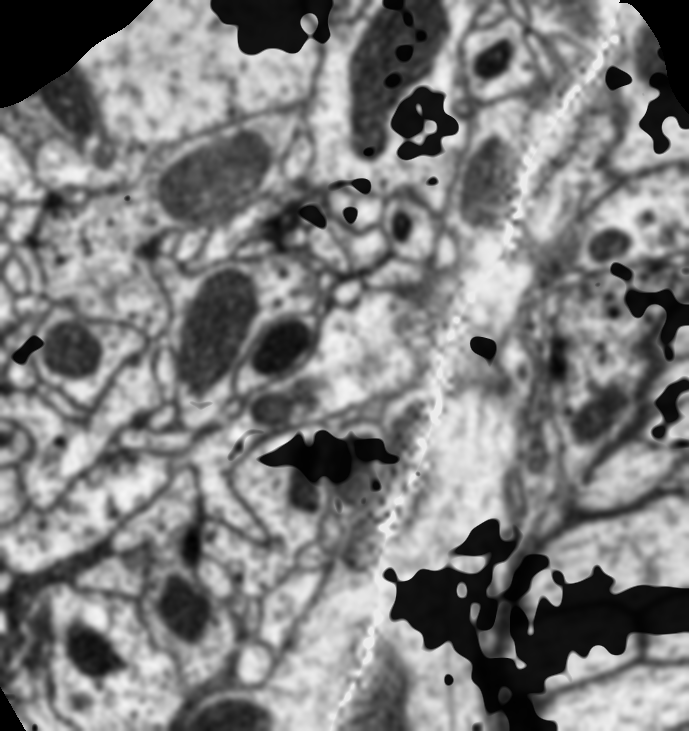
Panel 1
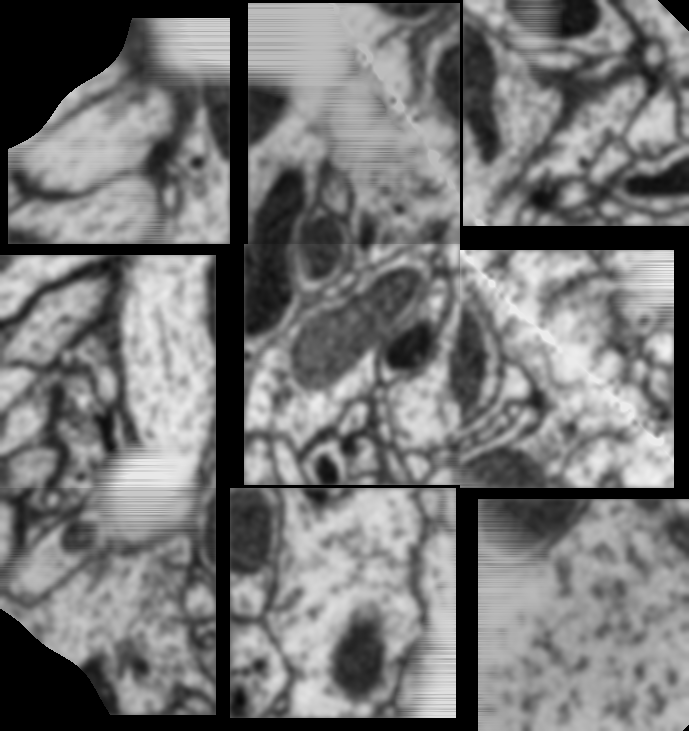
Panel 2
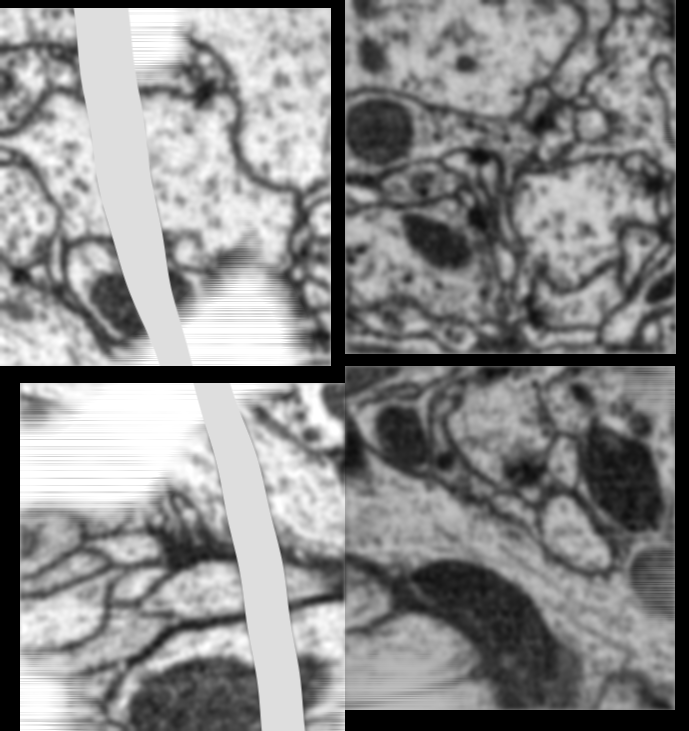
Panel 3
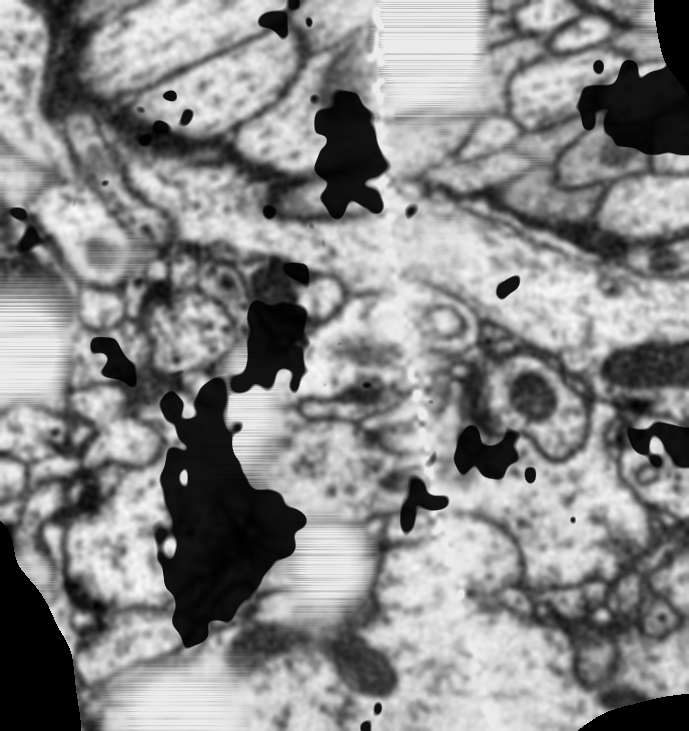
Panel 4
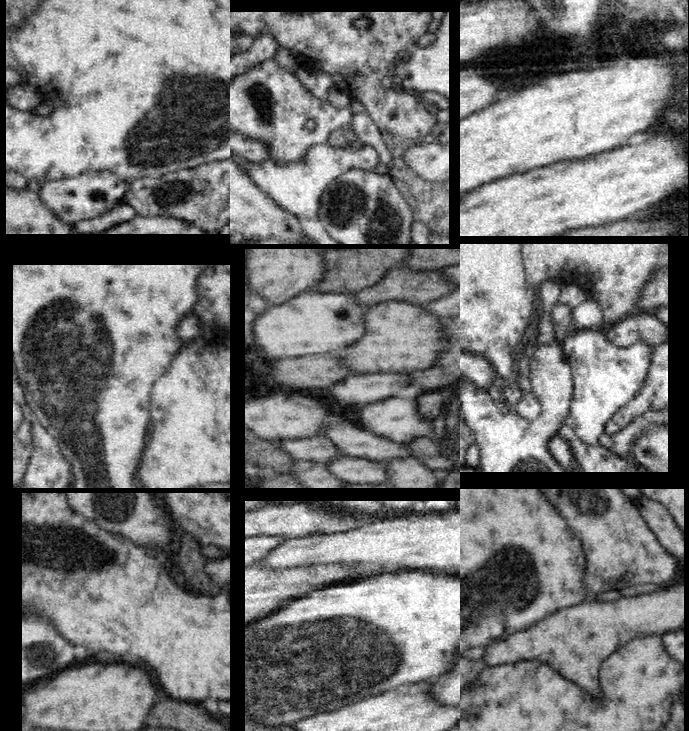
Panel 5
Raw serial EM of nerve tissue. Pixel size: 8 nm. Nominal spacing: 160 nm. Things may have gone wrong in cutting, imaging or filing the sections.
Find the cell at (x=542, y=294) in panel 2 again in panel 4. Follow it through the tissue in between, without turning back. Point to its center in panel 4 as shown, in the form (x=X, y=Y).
(x=119, y=437)

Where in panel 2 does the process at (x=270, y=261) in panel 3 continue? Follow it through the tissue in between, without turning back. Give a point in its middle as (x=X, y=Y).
(x=347, y=619)

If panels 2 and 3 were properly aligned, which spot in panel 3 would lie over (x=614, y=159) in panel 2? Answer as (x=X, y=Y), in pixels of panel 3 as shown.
(x=670, y=311)

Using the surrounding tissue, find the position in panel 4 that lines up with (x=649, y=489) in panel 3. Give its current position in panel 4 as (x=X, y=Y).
(x=12, y=287)

